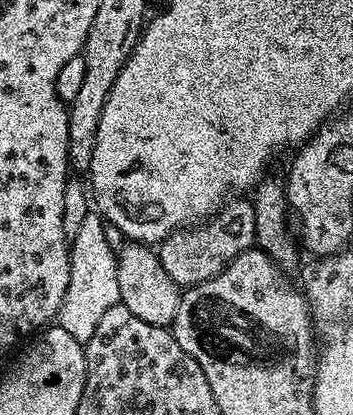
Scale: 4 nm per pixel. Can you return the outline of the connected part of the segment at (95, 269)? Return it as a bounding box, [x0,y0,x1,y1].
[56,213,120,342]

